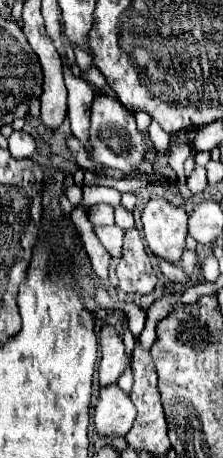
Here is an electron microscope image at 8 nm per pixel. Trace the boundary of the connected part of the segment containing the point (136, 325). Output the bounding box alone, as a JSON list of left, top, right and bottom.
[122,304,146,338]

